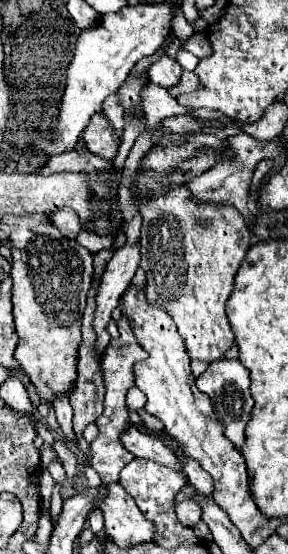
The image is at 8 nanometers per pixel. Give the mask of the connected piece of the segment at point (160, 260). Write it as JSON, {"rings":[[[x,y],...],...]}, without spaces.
{"rings":[[[149,67],[129,77],[115,91],[123,113],[129,115],[129,119],[137,119],[145,127],[145,133],[155,141],[155,147],[143,155],[143,173],[139,173],[139,181],[135,181],[135,185],[139,185],[139,193],[147,197],[147,201],[143,201],[143,209],[139,209],[143,217],[141,267],[147,273],[147,299],[161,305],[173,317],[191,359],[211,363],[223,357],[223,351],[235,341],[225,315],[225,303],[235,289],[235,275],[249,249],[251,231],[233,205],[193,201],[187,183],[171,185],[171,189],[163,185],[163,177],[167,177],[167,173],[175,173],[175,169],[179,169],[179,161],[195,157],[195,149],[221,153],[223,139],[205,131],[167,133],[163,129],[163,119],[155,127],[149,127],[141,99],[141,91],[149,85],[147,77]]]}

